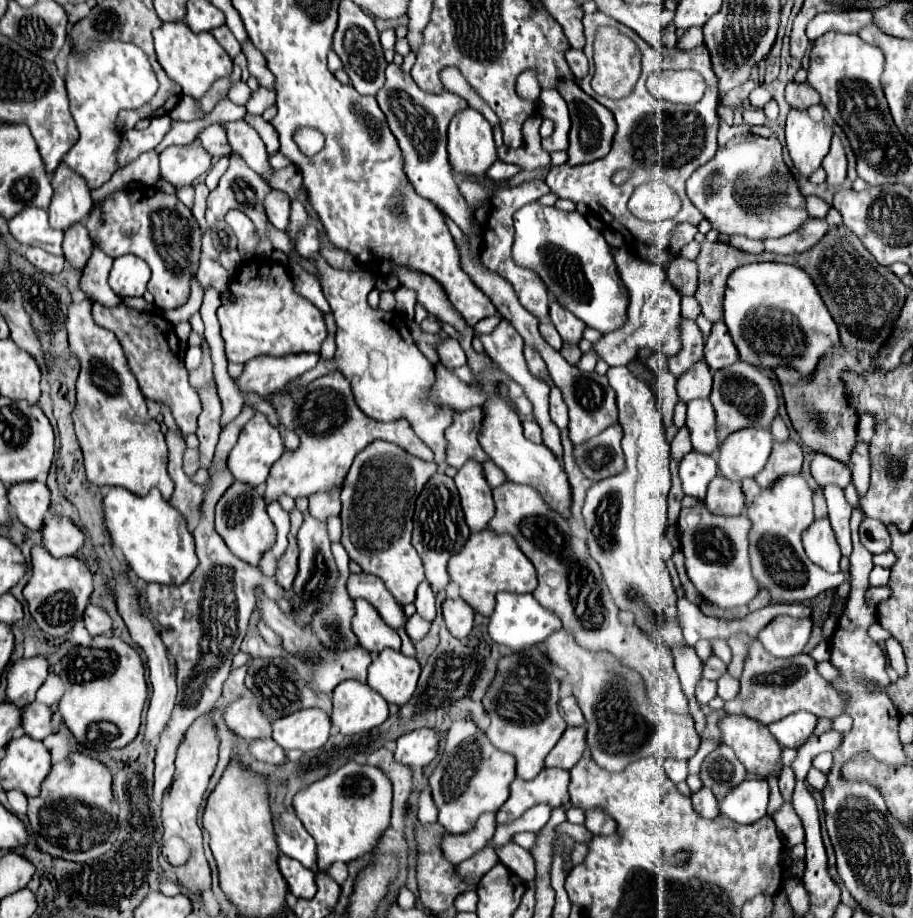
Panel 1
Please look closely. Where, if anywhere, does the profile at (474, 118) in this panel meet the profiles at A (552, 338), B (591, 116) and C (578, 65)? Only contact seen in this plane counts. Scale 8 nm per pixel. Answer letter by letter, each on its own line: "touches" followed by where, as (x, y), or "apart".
A: apart
B: apart
C: apart

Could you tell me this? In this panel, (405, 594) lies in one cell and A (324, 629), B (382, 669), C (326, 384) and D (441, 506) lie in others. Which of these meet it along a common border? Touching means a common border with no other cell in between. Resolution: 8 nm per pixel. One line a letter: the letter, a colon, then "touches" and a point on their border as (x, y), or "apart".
A: touches (345, 550)
B: apart
C: touches (385, 441)
D: touches (412, 526)

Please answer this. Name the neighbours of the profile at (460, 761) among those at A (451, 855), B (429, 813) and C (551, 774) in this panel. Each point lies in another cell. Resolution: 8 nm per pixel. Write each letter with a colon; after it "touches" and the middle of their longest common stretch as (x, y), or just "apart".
A: touches (474, 825)
B: touches (433, 802)
C: touches (507, 797)

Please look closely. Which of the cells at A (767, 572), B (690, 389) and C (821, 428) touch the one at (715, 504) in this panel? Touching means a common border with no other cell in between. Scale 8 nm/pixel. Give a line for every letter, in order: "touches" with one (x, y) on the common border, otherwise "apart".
A: touches (744, 497)
B: apart
C: apart

